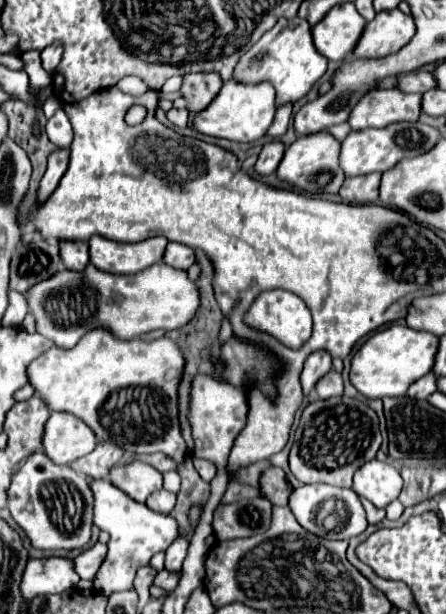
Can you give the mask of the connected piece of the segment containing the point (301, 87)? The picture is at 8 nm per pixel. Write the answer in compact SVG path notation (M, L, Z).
M294 17L294 19L280 19L268 33L264 33L264 37L258 39L238 59L232 79L238 83L252 83L252 85L262 81L272 83L276 89L276 107L282 107L286 103L296 103L298 99L306 97L310 89L316 85L316 81L326 73L326 69L328 61L314 49L310 25L300 17Z

